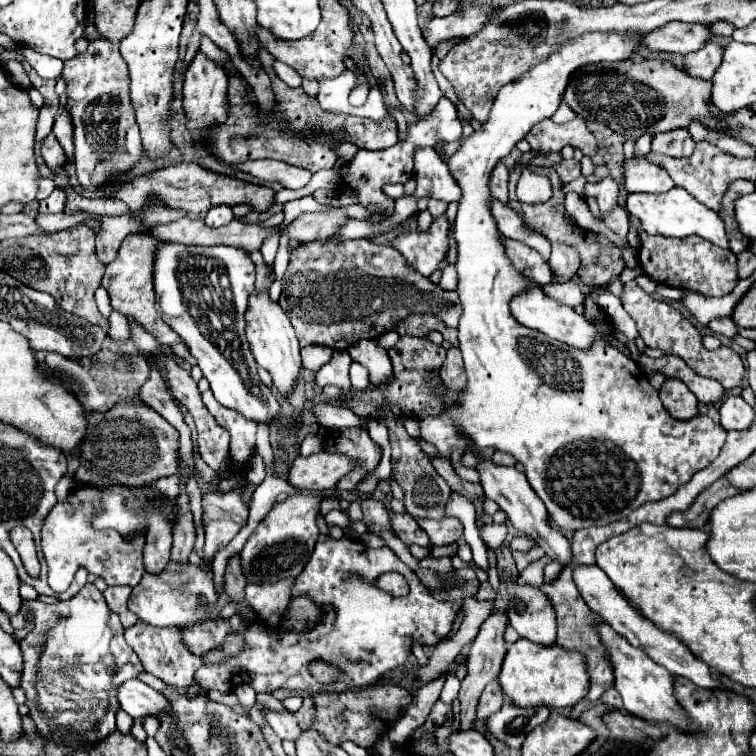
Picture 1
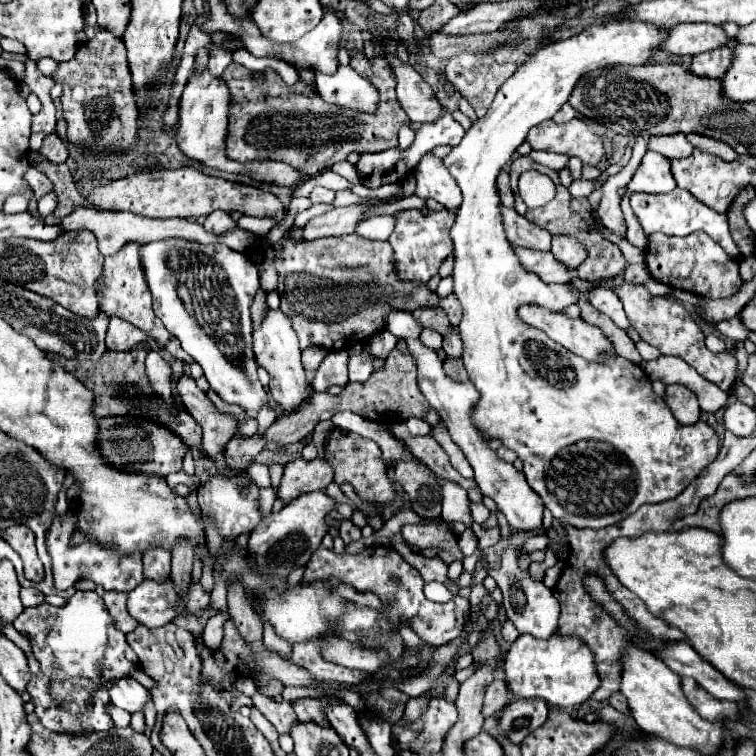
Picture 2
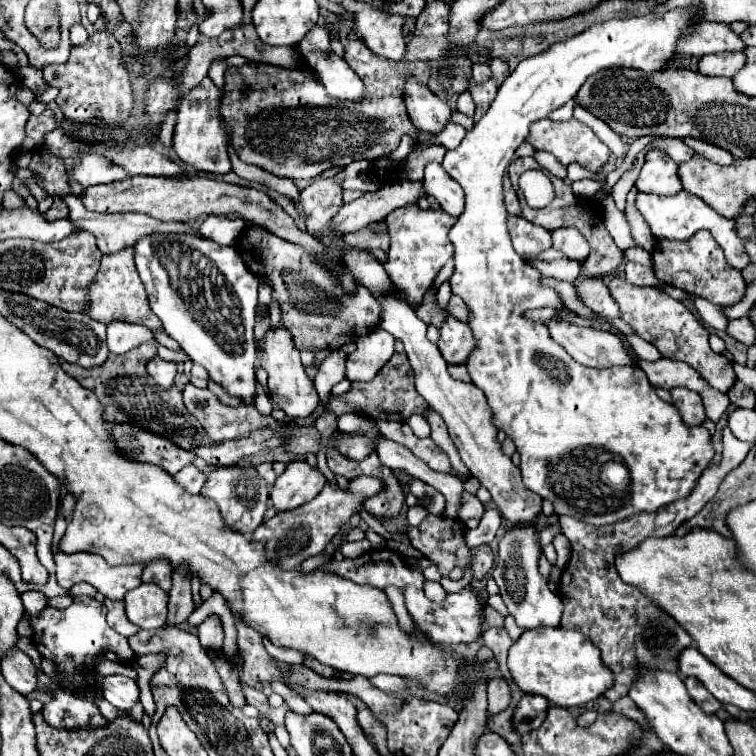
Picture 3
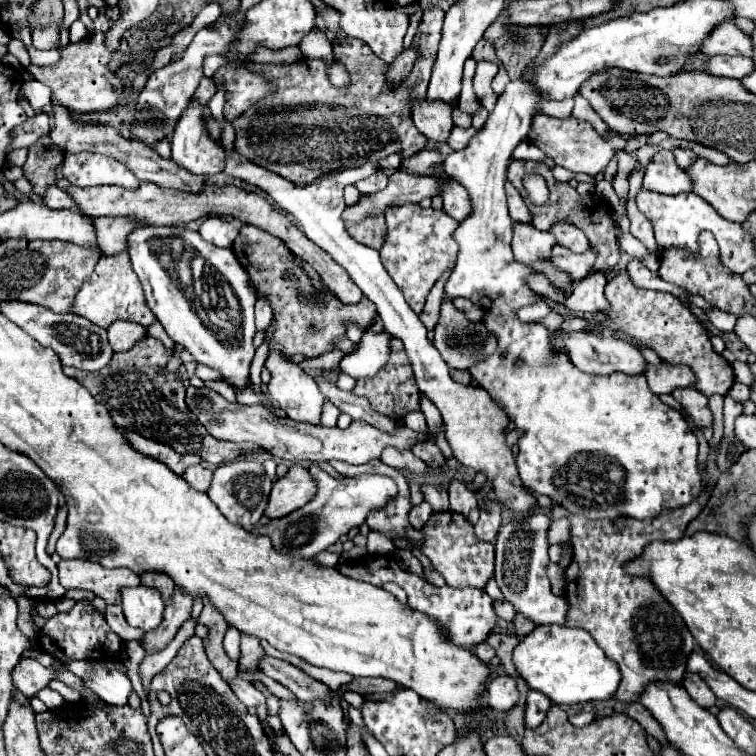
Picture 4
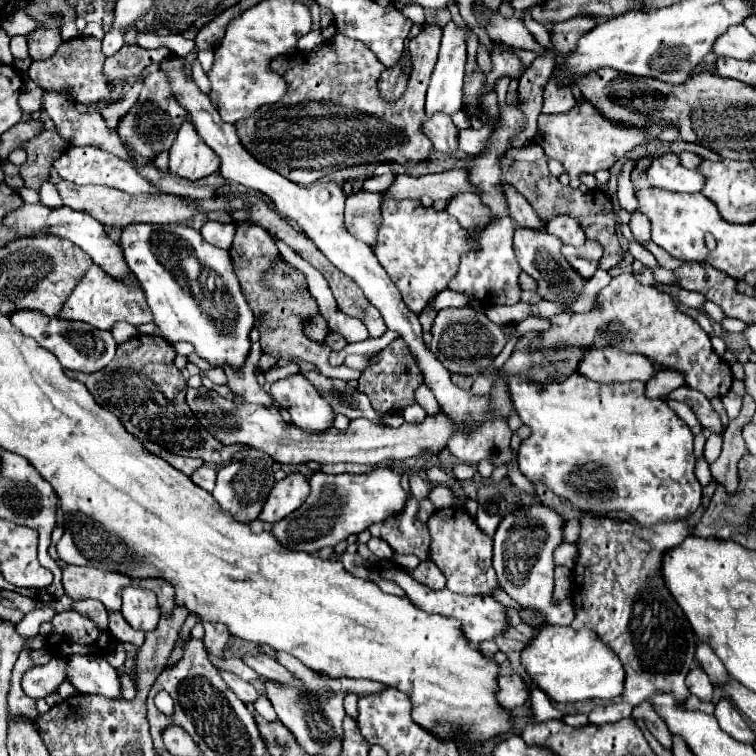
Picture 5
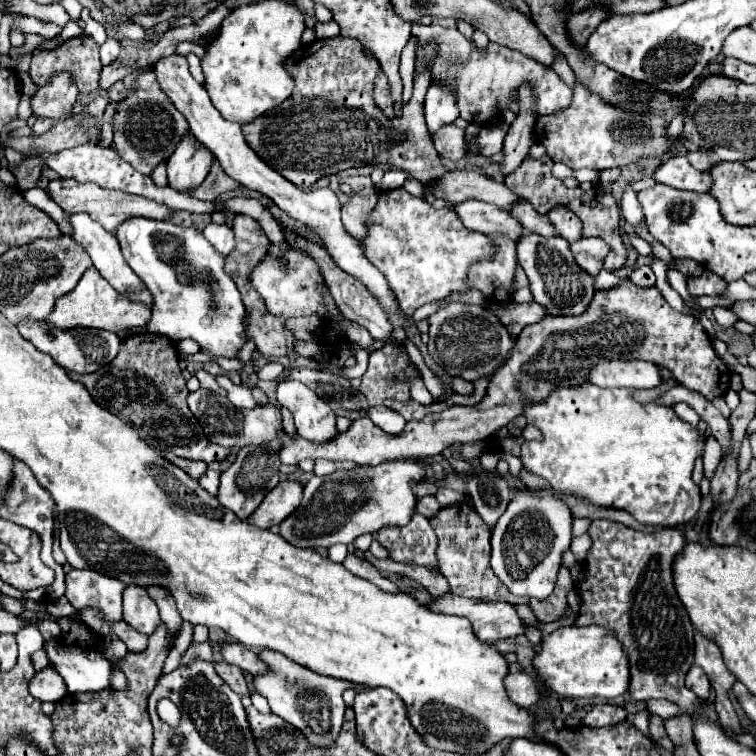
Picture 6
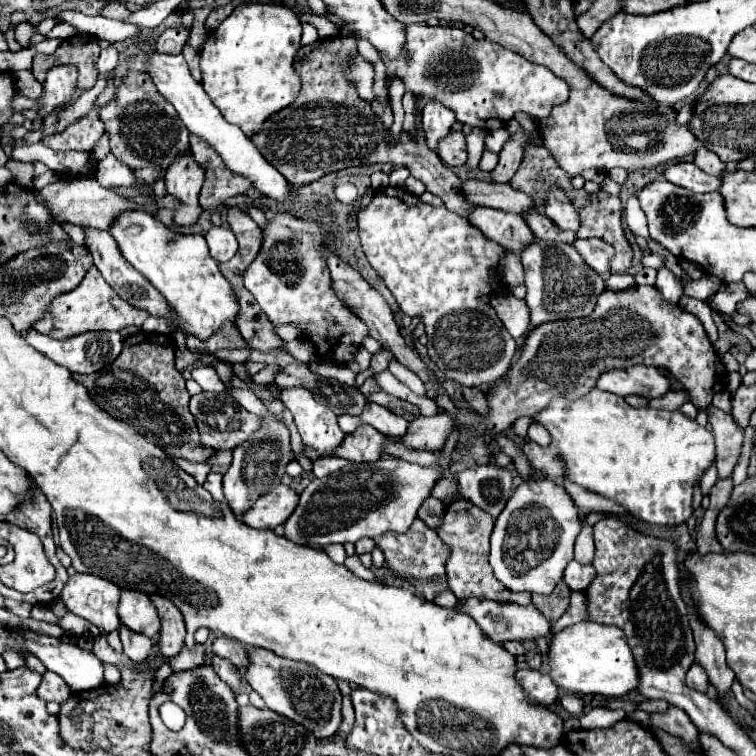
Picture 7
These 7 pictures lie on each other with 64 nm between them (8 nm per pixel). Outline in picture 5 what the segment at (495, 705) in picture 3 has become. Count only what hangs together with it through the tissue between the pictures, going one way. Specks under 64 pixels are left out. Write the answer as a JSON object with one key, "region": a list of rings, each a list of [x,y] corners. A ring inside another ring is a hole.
{"region":[[[516,672],[510,676],[500,676],[498,684],[500,684],[498,702],[504,708],[514,710],[522,704],[528,704],[528,686],[522,682],[522,678]]]}

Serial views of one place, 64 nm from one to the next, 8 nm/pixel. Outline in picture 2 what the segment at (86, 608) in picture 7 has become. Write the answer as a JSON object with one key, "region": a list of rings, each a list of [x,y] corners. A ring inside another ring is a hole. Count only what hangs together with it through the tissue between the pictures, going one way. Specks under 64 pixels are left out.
{"region":[[[78,506],[68,508],[64,518],[54,518],[48,536],[46,536],[46,546],[52,556],[52,572],[54,572],[54,586],[58,590],[68,590],[74,586],[74,582],[86,578],[102,586],[104,590],[116,590],[116,592],[130,592],[134,590],[144,578],[142,578],[142,556],[132,554],[132,556],[120,556],[112,552],[108,546],[100,546],[86,538],[80,546],[70,546],[70,538],[76,530],[76,518],[78,518]]]}

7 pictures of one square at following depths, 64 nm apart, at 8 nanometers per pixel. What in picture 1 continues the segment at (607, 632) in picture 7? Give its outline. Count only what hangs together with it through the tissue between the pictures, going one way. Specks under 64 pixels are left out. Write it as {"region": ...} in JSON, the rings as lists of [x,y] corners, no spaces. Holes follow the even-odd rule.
{"region":[[[524,638],[508,648],[498,680],[506,696],[522,708],[572,708],[588,694],[590,684],[584,656],[580,656],[578,652],[566,652],[558,644],[550,644],[548,648],[544,648],[544,644],[532,644]]]}

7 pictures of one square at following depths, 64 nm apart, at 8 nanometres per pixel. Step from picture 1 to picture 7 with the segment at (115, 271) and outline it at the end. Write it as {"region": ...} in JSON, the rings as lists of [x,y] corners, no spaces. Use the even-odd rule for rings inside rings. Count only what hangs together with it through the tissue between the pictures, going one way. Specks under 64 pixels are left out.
{"region":[[[92,266],[78,288],[72,292],[60,294],[52,300],[52,304],[46,308],[44,316],[32,324],[32,330],[52,336],[56,340],[66,340],[84,332],[98,332],[98,330],[122,330],[126,326],[142,326],[148,318],[148,312],[138,310],[124,302],[116,292],[108,286],[108,282],[100,276],[98,268]]]}

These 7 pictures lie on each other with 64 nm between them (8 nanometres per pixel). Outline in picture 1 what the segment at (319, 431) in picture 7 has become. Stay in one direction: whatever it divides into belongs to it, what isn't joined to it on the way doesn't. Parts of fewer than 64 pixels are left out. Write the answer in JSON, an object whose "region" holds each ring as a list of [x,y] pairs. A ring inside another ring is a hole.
{"region":[[[252,294],[250,302],[248,302],[248,310],[246,310],[246,338],[250,342],[250,350],[258,362],[258,366],[266,368],[272,376],[272,384],[274,388],[288,398],[298,382],[300,376],[300,346],[294,334],[294,328],[288,320],[288,316],[284,314],[284,310],[280,308],[280,304],[272,302],[268,298],[268,294]]]}

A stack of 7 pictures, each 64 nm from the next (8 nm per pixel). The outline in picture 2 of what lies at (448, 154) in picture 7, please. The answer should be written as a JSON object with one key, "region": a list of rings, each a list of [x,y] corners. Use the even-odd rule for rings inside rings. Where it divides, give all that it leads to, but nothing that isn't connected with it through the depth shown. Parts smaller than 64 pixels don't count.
{"region":[[[396,40],[384,42],[384,56],[392,62],[396,72],[396,94],[408,118],[416,124],[430,124],[440,118],[442,104],[436,100],[434,90],[424,82],[424,78],[406,62],[396,56]]]}

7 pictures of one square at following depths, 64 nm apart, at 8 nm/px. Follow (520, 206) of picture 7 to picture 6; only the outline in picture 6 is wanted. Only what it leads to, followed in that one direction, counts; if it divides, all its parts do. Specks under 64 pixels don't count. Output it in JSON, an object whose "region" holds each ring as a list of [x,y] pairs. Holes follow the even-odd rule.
{"region":[[[450,170],[444,178],[440,178],[432,188],[428,188],[436,198],[442,198],[442,200],[446,200],[446,202],[450,202],[450,204],[460,204],[460,202],[464,202],[464,200],[484,200],[484,202],[488,202],[488,204],[496,204],[498,208],[502,208],[502,210],[512,210],[512,204],[518,204],[520,200],[524,200],[524,198],[520,198],[520,196],[516,196],[504,182],[494,182],[494,180],[490,180],[490,178],[486,178],[486,176],[482,176],[480,172],[474,172],[474,170],[468,170],[468,172],[460,172],[460,170]]]}

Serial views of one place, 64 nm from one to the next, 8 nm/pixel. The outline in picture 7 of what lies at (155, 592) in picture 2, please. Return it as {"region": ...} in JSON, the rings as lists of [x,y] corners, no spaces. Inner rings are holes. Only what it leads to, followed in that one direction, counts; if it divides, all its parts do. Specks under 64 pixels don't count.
{"region":[[[122,590],[118,604],[120,624],[130,628],[132,632],[144,634],[148,638],[156,638],[160,632],[160,618],[156,608],[150,604],[150,598],[144,592]]]}

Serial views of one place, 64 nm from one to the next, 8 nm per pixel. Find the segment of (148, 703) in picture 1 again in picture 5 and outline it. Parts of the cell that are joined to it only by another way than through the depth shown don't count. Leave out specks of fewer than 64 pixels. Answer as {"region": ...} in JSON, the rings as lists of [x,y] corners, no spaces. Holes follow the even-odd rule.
{"region":[[[72,654],[66,656],[64,662],[66,662],[66,680],[80,694],[102,694],[110,698],[120,696],[118,674],[104,656]]]}

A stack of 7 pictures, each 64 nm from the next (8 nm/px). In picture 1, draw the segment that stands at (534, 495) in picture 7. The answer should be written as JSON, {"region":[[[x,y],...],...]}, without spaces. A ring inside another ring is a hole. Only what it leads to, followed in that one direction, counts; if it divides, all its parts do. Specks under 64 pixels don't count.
{"region":[[[502,574],[508,590],[508,620],[514,630],[532,642],[556,642],[556,614],[552,602],[540,588],[518,584],[510,574]]]}

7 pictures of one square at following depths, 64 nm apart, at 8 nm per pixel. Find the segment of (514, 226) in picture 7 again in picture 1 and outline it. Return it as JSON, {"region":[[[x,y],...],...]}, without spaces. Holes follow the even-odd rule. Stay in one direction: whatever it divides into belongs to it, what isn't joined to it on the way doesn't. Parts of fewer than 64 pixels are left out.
{"region":[[[434,148],[416,150],[414,178],[418,182],[414,196],[418,198],[436,198],[442,202],[458,202],[462,196],[460,186],[452,178],[448,166],[438,156]]]}

